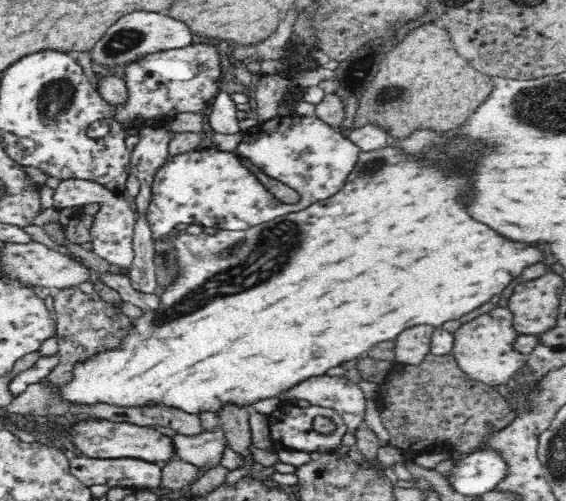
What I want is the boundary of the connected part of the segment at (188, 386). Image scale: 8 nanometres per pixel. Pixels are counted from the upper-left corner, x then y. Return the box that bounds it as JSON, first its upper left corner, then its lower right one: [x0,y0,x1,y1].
[63,132,546,414]

